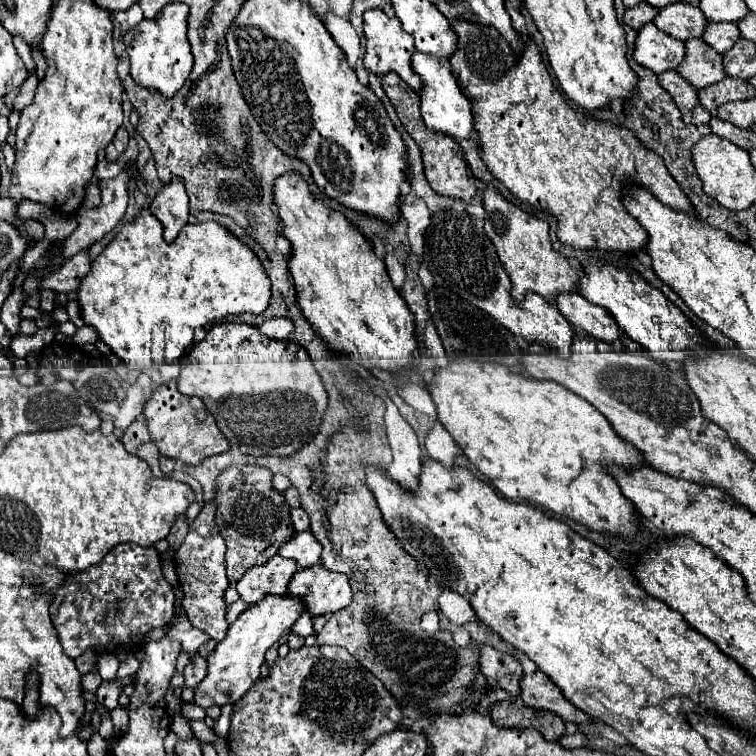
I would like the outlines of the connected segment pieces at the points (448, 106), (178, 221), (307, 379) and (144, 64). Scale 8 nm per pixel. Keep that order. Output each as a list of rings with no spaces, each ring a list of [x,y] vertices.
[[[415,52],[413,54],[413,70],[425,82],[425,86],[421,90],[421,114],[423,114],[423,120],[427,124],[427,128],[437,132],[437,134],[451,136],[455,140],[477,140],[475,120],[473,120],[473,112],[471,112],[469,100],[461,92],[461,88],[459,88],[459,84],[455,80],[453,72],[449,70],[449,66],[439,62],[435,56],[427,56],[423,52]]]
[[[173,178],[169,184],[165,184],[153,198],[149,210],[163,224],[165,240],[173,242],[189,220],[189,198],[185,194],[183,180]]]
[[[233,322],[215,324],[205,340],[193,346],[177,386],[183,394],[199,396],[229,444],[253,456],[293,456],[313,440],[329,404],[327,390],[305,348],[267,338],[255,326]]]
[[[171,2],[157,14],[157,18],[143,20],[123,36],[127,54],[131,58],[131,76],[139,86],[159,90],[169,98],[185,84],[193,68],[193,54],[187,40],[187,16],[187,4]]]

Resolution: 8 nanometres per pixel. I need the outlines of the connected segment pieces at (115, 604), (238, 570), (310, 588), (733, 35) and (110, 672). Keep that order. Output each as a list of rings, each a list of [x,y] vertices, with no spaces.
[[[119,544],[109,552],[109,556],[105,556],[105,560],[101,560],[101,564],[93,564],[85,572],[71,574],[65,584],[57,590],[55,600],[51,602],[51,622],[57,628],[63,650],[71,658],[81,656],[89,646],[99,652],[113,652],[117,650],[117,646],[141,646],[141,636],[151,628],[168,624],[173,614],[175,594],[171,584],[163,578],[159,566],[159,552],[153,546],[141,548],[137,544]]]
[[[233,466],[217,476],[217,528],[225,538],[227,552],[227,576],[235,584],[251,566],[261,566],[273,558],[279,546],[289,540],[295,530],[291,522],[291,508],[281,492],[273,488],[273,472],[261,466]]]
[[[315,564],[295,572],[287,592],[291,596],[303,598],[307,610],[311,610],[315,616],[341,610],[353,600],[349,578],[341,572],[325,568],[323,564]]]
[[[709,22],[703,34],[703,40],[715,48],[719,54],[727,52],[729,48],[733,48],[733,44],[739,40],[739,28],[735,24],[729,22]]]
[[[103,654],[103,656],[99,658],[99,674],[101,674],[101,678],[103,678],[105,682],[109,682],[109,680],[115,678],[117,668],[119,668],[119,660],[117,660],[115,656]]]

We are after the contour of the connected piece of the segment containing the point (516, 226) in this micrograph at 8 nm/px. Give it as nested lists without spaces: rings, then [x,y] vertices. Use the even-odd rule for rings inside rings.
[[[491,184],[483,194],[483,206],[485,206],[485,234],[491,238],[497,256],[511,278],[513,284],[511,296],[517,304],[525,300],[527,292],[537,292],[549,304],[555,304],[555,298],[559,294],[577,292],[579,276],[571,268],[571,264],[557,250],[553,250],[549,240],[549,224],[545,220],[539,220],[523,212],[515,204],[507,202]]]

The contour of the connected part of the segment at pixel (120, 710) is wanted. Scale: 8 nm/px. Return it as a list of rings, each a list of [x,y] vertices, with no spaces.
[[[117,706],[115,710],[111,710],[111,720],[115,724],[115,732],[123,734],[127,728],[127,720],[129,720],[129,710],[127,706]]]

